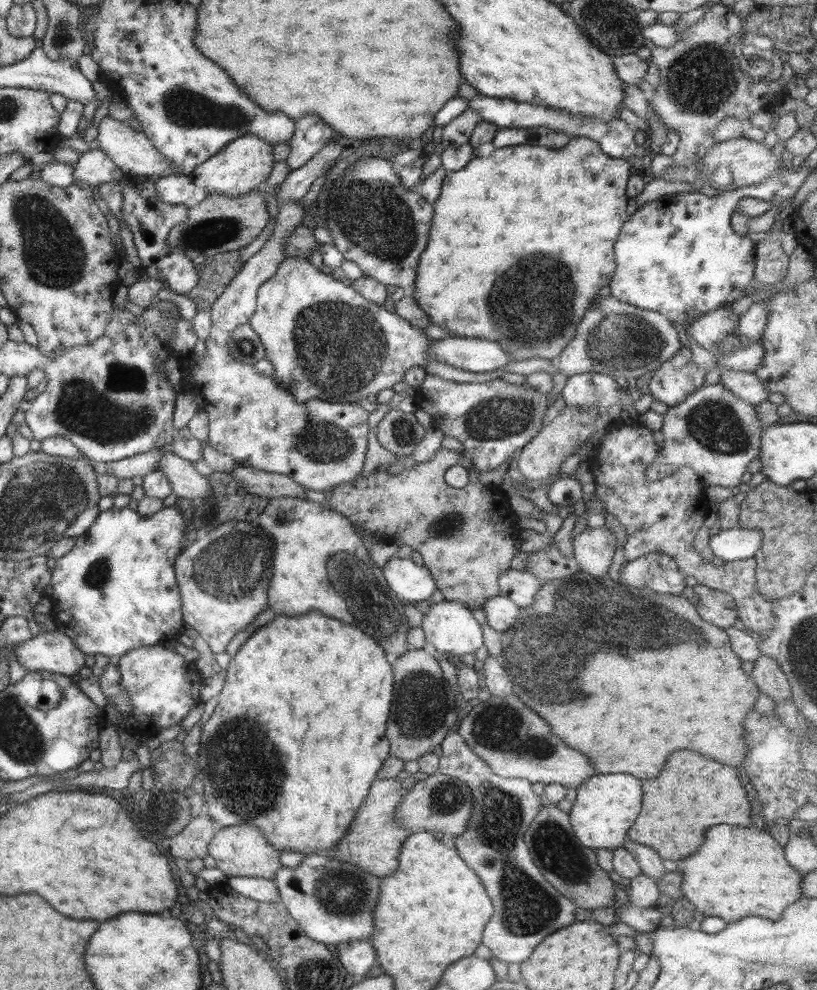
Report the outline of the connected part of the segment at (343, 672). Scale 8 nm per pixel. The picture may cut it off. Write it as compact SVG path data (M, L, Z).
M309 611L295 618L276 615L271 622L257 628L228 662L221 692L216 696L217 704L201 729L199 752L195 758L195 764L199 764L199 769L194 770L201 770L201 774L203 768L207 770L207 778L199 774L196 787L209 806L206 815L208 820L217 822L222 827L251 824L261 830L266 842L278 853L287 850L287 852L306 855L315 850L331 850L345 836L345 830L354 818L356 809L363 803L379 767L389 755L389 743L383 724L391 708L391 692L393 692L391 663L383 650L375 644L375 640L371 640L363 632L357 632L357 628L325 618L319 614L319 611Z

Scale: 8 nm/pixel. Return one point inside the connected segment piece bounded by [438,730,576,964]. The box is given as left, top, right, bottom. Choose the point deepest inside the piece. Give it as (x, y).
(526, 908)

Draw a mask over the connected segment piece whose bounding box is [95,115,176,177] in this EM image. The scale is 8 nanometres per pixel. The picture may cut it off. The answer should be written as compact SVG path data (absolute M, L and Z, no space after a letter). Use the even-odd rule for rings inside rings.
M106 115L99 121L95 138L98 141L98 148L126 174L147 177L153 176L153 174L158 174L160 177L176 175L175 171L171 169L171 163L157 152L151 141L143 133L129 127L127 123Z

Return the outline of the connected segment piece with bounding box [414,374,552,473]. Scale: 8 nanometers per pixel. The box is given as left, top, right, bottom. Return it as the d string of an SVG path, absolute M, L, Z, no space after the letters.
M426 374L423 383L418 385L414 397L417 408L429 414L432 420L431 426L443 432L444 436L455 438L463 446L466 454L471 455L474 467L481 473L495 470L509 456L530 442L545 424L546 411L552 411L547 407L546 394L539 393L537 389L528 384L513 385L503 380L484 383L455 383Z

